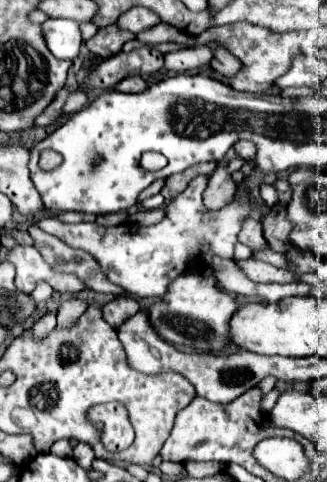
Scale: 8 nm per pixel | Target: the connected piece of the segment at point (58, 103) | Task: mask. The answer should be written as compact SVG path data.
M64 88L58 96L56 96L56 100L44 110L44 114L42 116L38 116L36 118L36 122L34 122L34 126L40 126L40 128L46 128L46 126L50 126L50 124L54 124L58 118L60 118L60 112L62 112L62 106L64 106L64 102L66 102L66 98L68 98L68 94L70 94L72 90L68 90L68 88Z

